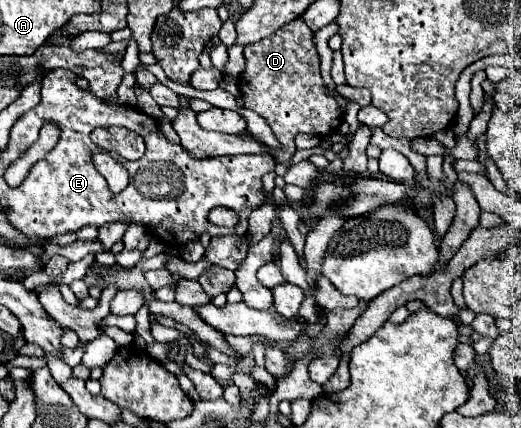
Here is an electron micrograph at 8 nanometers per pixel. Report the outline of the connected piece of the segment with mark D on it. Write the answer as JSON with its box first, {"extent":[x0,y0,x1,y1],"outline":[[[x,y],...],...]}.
{"extent":[239,18,341,167],"outline":[[[295,18],[275,34],[245,48],[247,66],[239,76],[243,108],[251,108],[265,118],[275,138],[281,143],[279,150],[269,148],[270,154],[277,162],[288,167],[296,151],[293,138],[299,132],[327,136],[341,124],[341,110],[337,102],[327,94],[323,78],[319,74],[319,54],[313,36],[313,30],[309,30],[301,18]]]}

